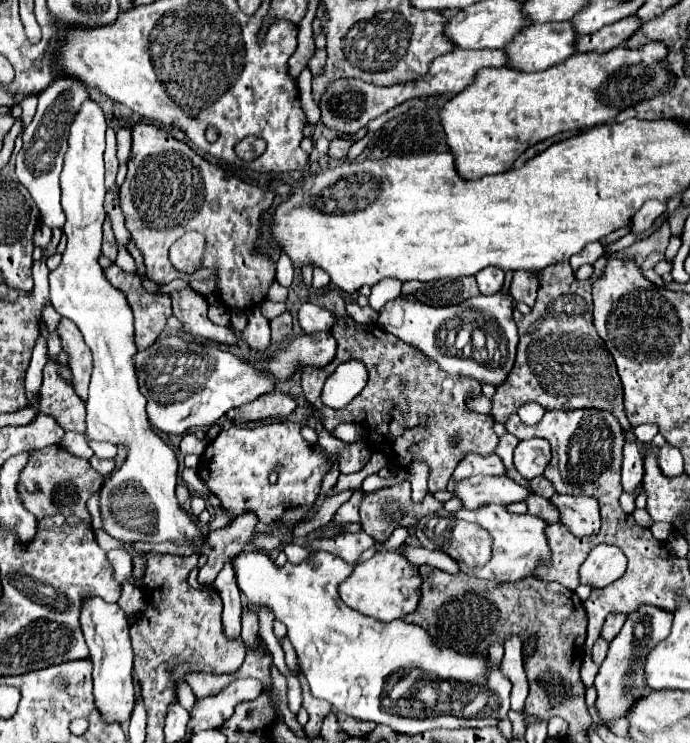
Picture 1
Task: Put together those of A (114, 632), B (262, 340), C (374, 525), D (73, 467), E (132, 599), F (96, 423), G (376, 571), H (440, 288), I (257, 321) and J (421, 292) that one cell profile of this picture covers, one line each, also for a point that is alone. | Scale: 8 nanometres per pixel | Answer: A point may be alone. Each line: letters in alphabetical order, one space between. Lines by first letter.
A
B I
C
D
E
F
G
H J

